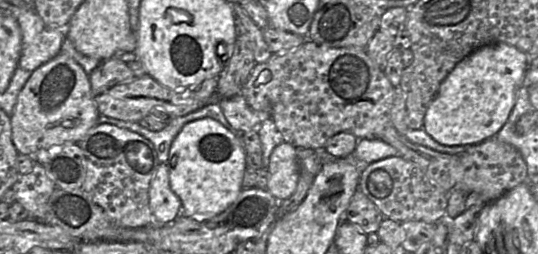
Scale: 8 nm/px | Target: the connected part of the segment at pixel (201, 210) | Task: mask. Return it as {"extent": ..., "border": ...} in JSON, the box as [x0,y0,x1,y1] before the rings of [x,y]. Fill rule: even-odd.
{"extent":[166,118,247,218],"border":[[[212,118],[186,123],[172,141],[166,164],[170,188],[181,200],[180,215],[193,218],[214,217],[227,209],[243,189],[242,180],[247,168],[244,152],[235,133]]]}

